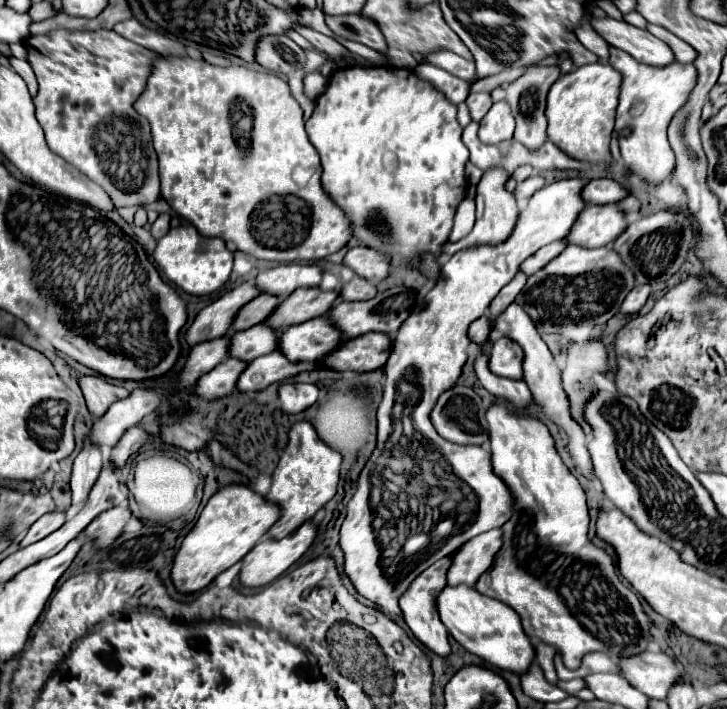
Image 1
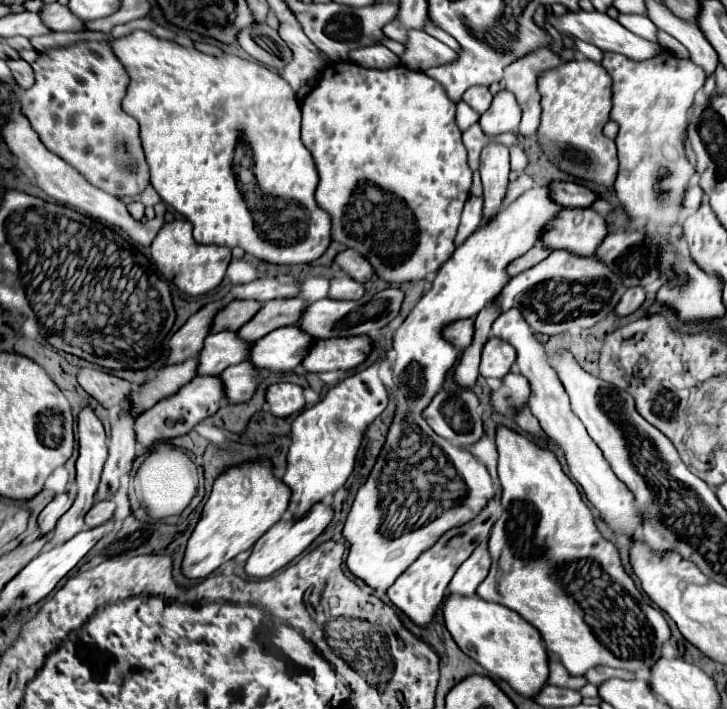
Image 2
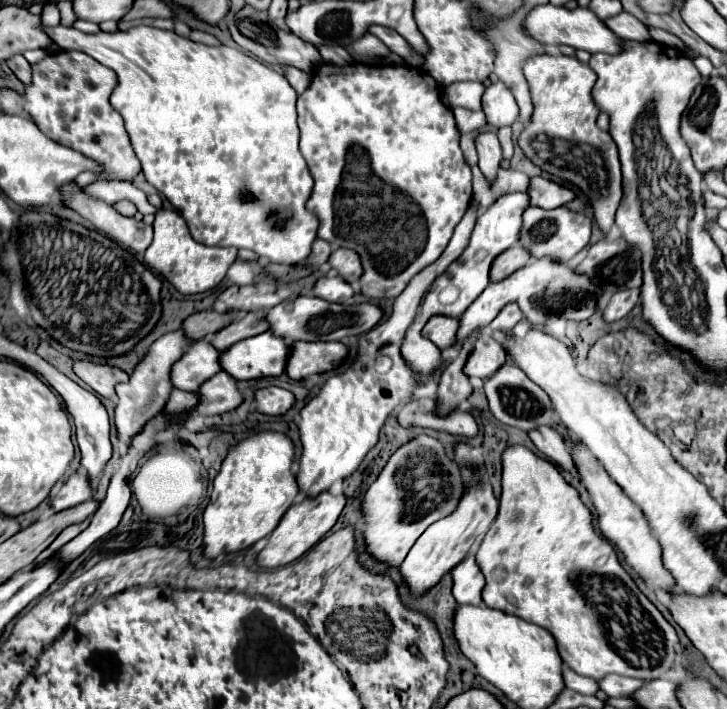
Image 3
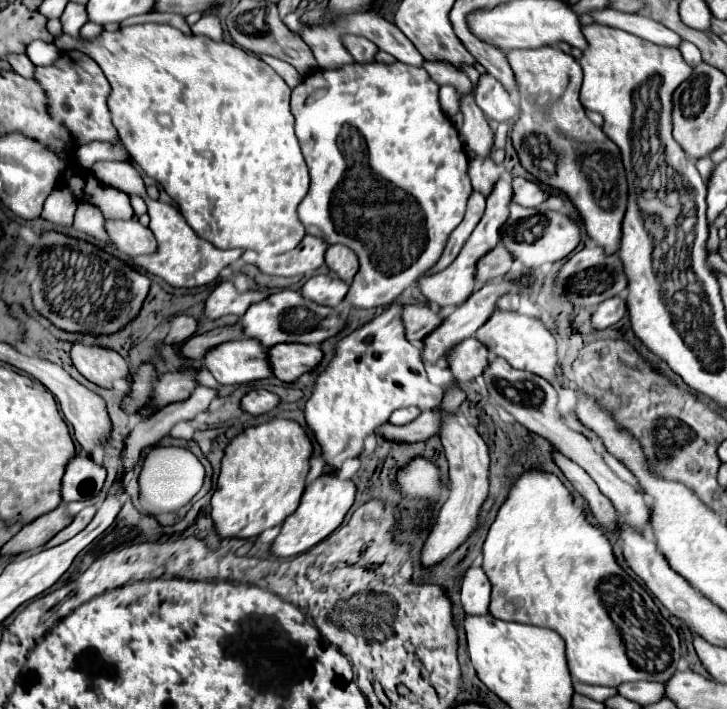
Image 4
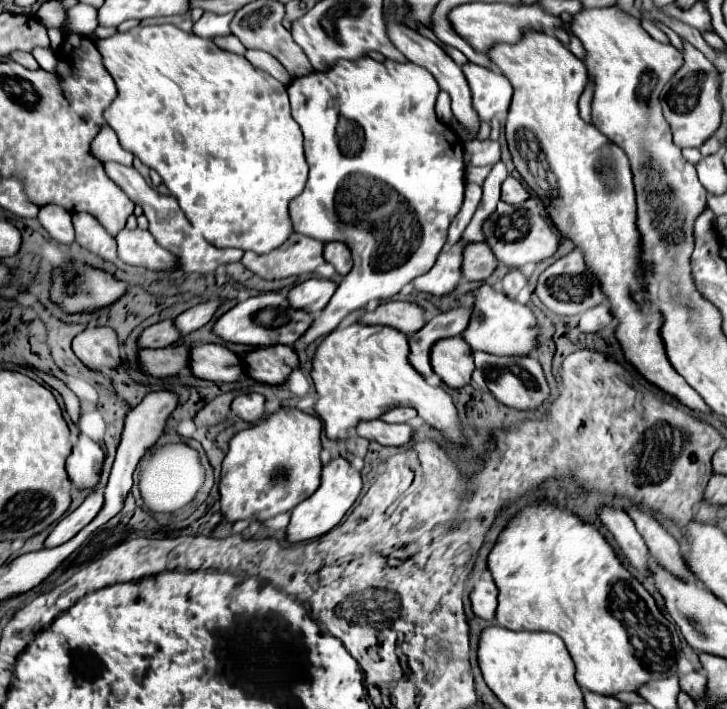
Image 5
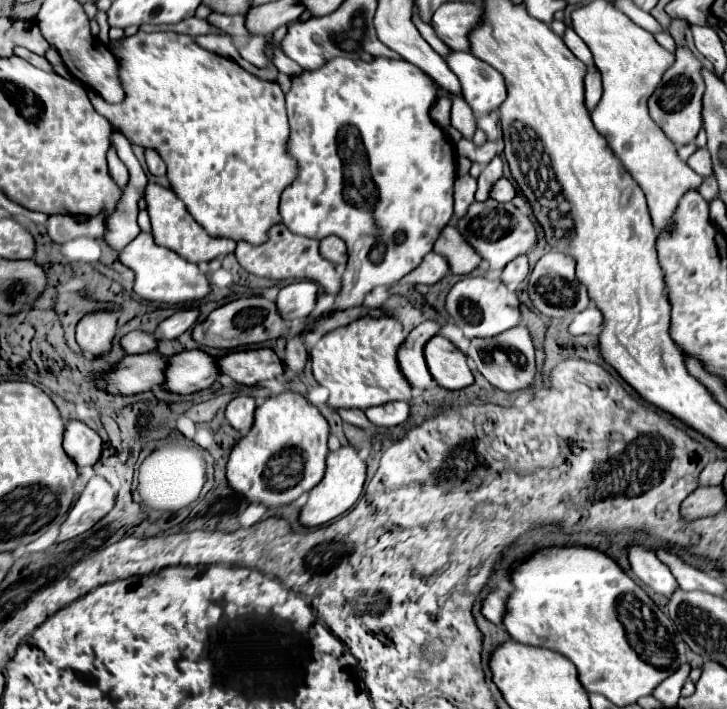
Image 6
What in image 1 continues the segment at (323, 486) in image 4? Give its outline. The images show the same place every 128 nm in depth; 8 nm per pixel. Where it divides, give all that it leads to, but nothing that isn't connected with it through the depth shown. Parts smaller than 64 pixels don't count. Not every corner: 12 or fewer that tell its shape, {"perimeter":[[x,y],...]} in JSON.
{"perimeter":[[302,524],[282,540],[262,538],[244,558],[240,582],[262,588],[314,542]]}

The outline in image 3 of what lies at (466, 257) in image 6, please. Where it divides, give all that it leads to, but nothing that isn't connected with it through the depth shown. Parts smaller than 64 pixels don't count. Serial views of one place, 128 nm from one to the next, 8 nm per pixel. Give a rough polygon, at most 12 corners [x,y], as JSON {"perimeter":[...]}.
{"perimeter":[[516,244],[492,264],[492,282],[504,280],[530,258]]}

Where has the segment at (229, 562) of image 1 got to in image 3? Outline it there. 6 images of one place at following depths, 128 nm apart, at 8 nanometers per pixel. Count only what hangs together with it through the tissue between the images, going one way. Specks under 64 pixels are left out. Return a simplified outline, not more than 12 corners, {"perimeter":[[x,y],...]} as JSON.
{"perimeter":[[260,432],[228,452],[202,552],[246,550],[298,496],[294,444]]}

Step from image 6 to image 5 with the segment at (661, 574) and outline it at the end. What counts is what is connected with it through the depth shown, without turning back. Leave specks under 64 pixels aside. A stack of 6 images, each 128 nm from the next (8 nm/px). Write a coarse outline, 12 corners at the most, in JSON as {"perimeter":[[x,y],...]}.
{"perimeter":[[600,506],[598,518],[612,532],[630,564],[648,574],[648,548],[630,516]]}

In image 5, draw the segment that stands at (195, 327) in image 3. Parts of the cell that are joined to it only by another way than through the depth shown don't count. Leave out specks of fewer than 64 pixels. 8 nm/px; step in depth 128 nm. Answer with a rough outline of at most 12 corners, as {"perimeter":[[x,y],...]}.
{"perimeter":[[174,320],[146,328],[142,348],[166,348],[180,340]]}

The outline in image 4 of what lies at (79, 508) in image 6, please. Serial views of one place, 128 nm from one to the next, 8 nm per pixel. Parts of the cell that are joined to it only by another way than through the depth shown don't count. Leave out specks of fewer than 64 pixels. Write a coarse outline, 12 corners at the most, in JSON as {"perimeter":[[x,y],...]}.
{"perimeter":[[82,510],[44,548],[58,546],[82,532],[96,510]]}

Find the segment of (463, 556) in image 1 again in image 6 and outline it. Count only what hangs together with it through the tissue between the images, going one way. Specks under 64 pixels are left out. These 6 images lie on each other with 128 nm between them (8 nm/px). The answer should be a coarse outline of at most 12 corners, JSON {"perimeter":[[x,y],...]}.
{"perimeter":[[490,590],[482,600],[482,614],[492,624],[502,624],[508,594]]}

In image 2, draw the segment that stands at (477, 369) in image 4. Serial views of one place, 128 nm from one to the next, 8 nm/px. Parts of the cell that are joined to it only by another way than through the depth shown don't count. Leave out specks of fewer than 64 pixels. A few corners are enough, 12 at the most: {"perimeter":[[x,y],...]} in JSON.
{"perimeter":[[500,338],[482,350],[480,374],[504,378],[516,350]]}

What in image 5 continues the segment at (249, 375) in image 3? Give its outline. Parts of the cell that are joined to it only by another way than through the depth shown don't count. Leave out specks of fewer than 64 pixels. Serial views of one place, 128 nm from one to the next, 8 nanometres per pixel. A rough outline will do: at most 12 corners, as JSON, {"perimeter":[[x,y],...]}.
{"perimeter":[[222,344],[190,350],[194,376],[236,382],[244,360]]}

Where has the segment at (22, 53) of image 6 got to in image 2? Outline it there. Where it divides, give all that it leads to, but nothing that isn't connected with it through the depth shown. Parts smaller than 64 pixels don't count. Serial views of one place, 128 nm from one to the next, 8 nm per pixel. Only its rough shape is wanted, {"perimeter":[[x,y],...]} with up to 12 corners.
{"perimeter":[[8,60],[14,80],[22,90],[34,84],[34,74],[28,62]]}

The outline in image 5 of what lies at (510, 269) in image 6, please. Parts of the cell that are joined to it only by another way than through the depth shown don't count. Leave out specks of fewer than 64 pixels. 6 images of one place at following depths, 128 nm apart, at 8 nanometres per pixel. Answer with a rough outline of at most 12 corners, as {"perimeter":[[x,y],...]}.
{"perimeter":[[520,270],[508,272],[504,278],[504,294],[516,300],[526,286]]}

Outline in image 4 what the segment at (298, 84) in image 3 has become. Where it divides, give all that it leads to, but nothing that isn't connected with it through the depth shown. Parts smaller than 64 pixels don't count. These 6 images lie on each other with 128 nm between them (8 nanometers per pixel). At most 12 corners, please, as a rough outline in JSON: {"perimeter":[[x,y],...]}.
{"perimeter":[[260,56],[272,66],[290,88],[302,82],[302,76],[286,64],[270,56]]}

